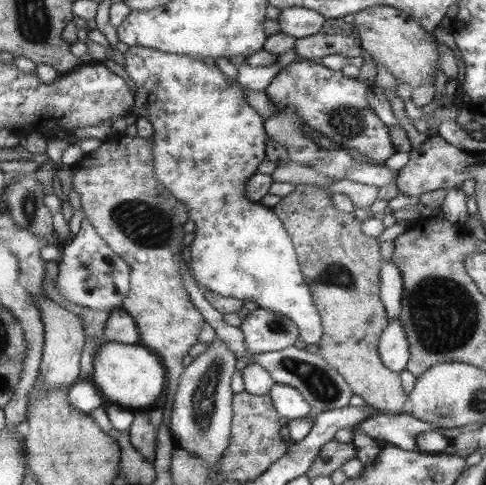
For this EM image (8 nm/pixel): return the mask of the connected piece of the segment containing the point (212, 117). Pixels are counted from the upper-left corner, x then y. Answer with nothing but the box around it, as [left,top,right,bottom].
[124,47,324,345]

